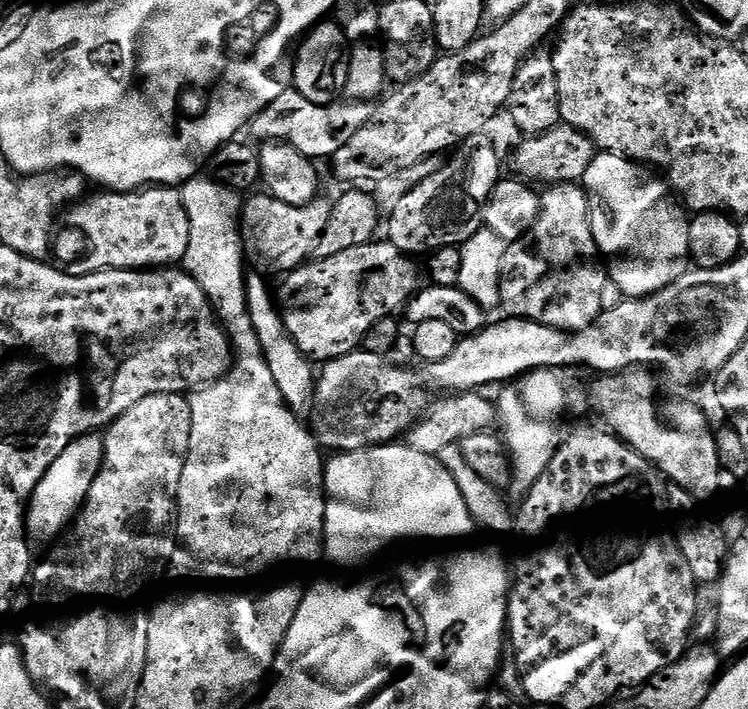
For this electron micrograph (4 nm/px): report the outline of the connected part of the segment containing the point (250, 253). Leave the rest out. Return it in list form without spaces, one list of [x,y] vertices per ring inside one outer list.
[[[271,194],[256,195],[249,195],[242,204],[240,237],[244,243],[244,255],[251,263],[253,260],[258,267],[265,268],[260,269],[265,273],[293,272],[315,253],[326,230],[326,222],[330,222],[333,201],[317,198],[310,204],[291,204]]]

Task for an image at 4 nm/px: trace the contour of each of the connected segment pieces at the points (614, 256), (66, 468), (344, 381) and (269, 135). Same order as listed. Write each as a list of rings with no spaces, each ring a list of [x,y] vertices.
[[[597,151],[582,179],[582,187],[588,193],[588,204],[592,207],[592,229],[596,245],[610,261],[611,283],[615,287],[617,284],[628,298],[661,292],[684,275],[690,264],[689,213],[674,195],[673,189],[663,179],[655,180],[648,172],[651,171],[645,165],[629,160],[626,156]]]
[[[100,434],[80,436],[74,442],[70,442],[70,446],[66,446],[66,450],[62,450],[62,454],[58,454],[54,466],[50,466],[50,470],[46,470],[42,482],[38,482],[26,508],[26,535],[33,545],[50,543],[60,531],[63,533],[73,523],[74,517],[84,506],[84,500],[88,496],[90,486],[94,486],[94,478],[103,467],[104,436]]]
[[[357,350],[329,360],[319,369],[311,431],[333,453],[357,452],[403,437],[428,411],[428,392],[412,372],[391,364],[388,356]]]
[[[289,90],[274,98],[274,102],[266,106],[266,110],[252,119],[250,132],[257,136],[257,141],[289,144],[294,146],[294,150],[306,154],[313,162],[327,161],[338,154],[338,150],[342,150],[342,146],[346,146],[346,142],[350,142],[350,138],[354,138],[354,134],[358,134],[358,130],[362,130],[366,122],[370,122],[374,111],[373,105],[366,100],[340,103],[310,102],[310,98],[306,98],[301,92]]]

